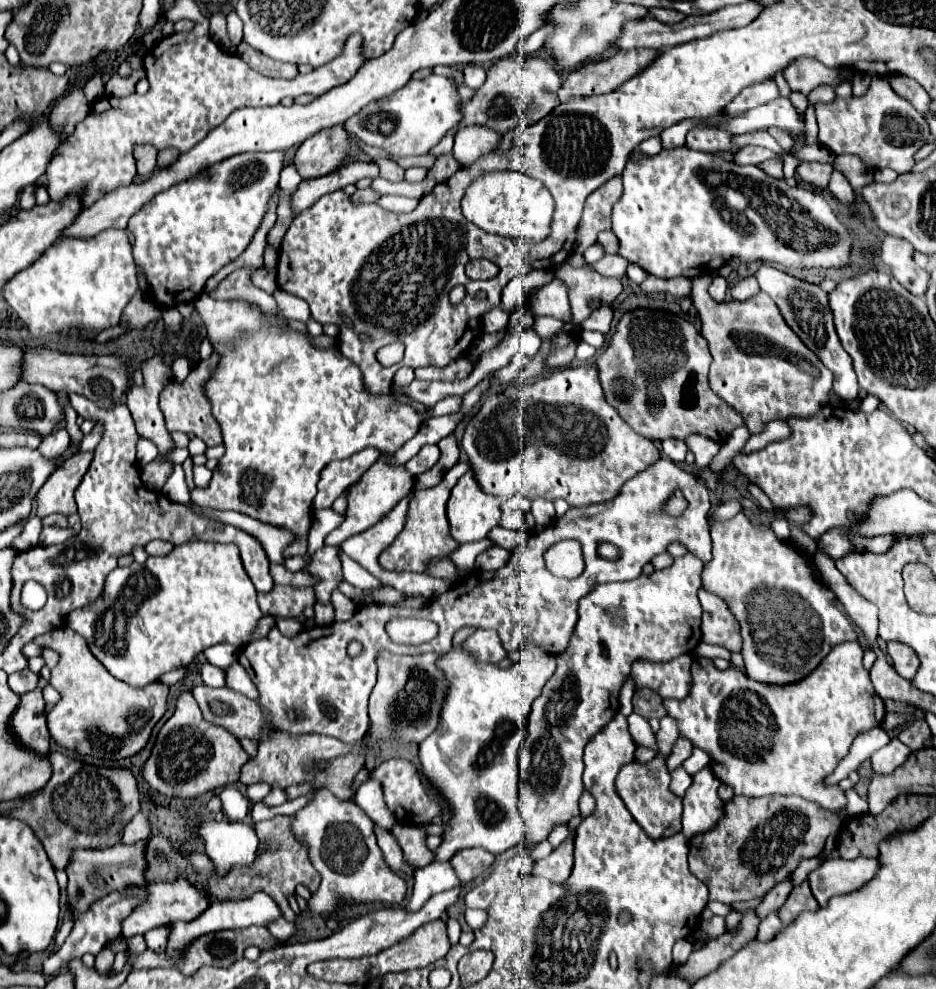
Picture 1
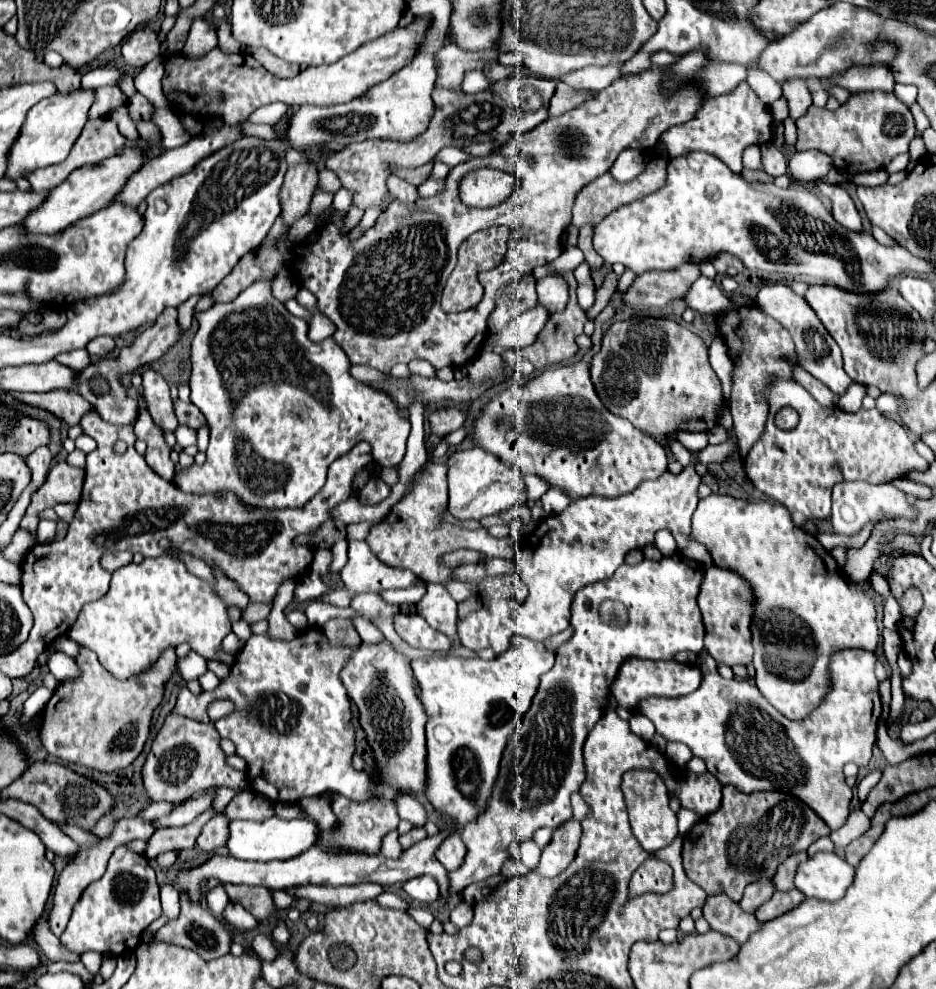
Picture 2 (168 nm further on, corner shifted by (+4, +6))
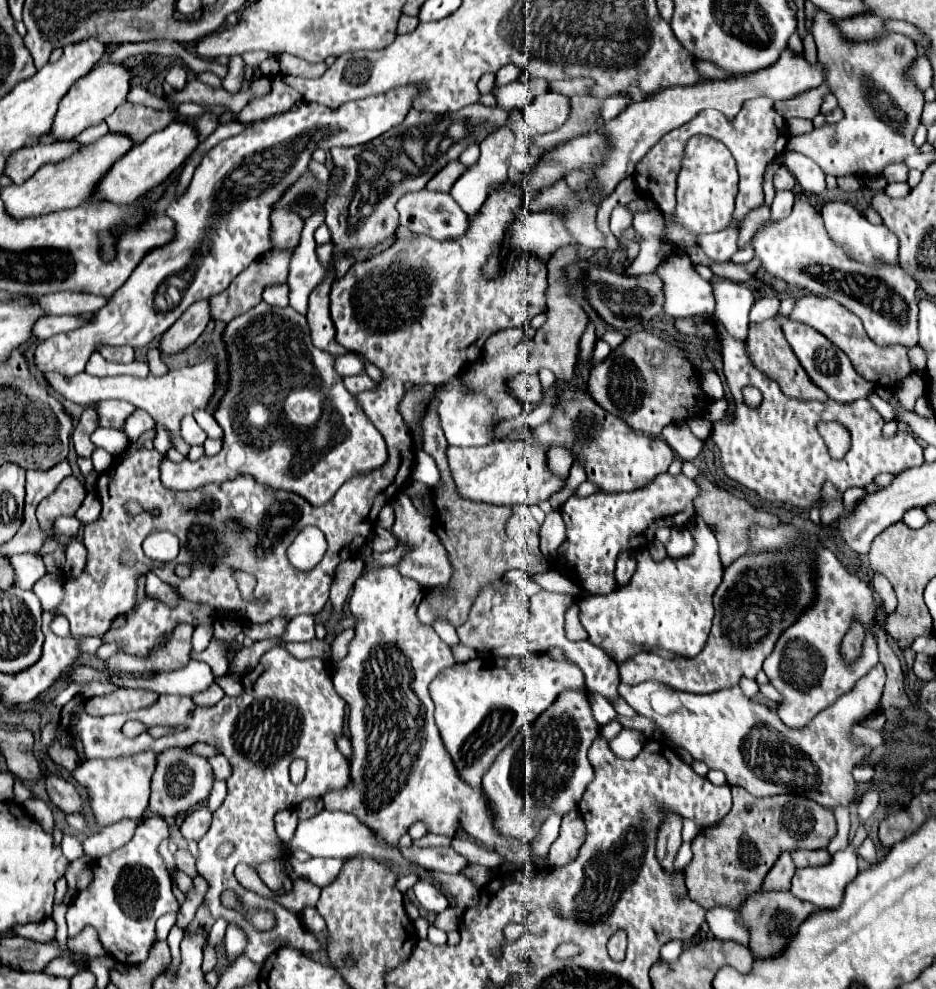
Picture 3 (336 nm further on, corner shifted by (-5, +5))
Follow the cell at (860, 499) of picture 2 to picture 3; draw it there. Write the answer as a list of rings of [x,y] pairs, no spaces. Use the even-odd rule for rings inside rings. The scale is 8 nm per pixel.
[[[847,488],[843,492],[843,502],[845,502],[845,514],[851,514],[853,512],[853,506],[863,498],[865,490],[863,488]]]

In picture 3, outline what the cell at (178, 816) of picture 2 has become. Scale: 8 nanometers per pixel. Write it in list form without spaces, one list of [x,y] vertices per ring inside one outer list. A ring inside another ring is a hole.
[[[151,816],[137,828],[133,840],[123,848],[101,856],[91,864],[93,880],[85,890],[79,890],[67,908],[69,936],[79,934],[87,924],[99,932],[101,944],[117,962],[137,966],[145,962],[149,950],[157,942],[155,922],[169,912],[179,910],[179,902],[171,892],[171,876],[167,864],[157,856],[157,846],[167,839],[167,822],[161,816]]]

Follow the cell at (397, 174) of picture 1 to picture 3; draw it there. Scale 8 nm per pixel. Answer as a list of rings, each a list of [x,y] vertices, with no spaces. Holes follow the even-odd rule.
[[[427,188],[419,192],[409,192],[397,202],[399,212],[399,224],[411,230],[413,234],[423,234],[429,238],[435,238],[439,242],[443,240],[457,240],[469,230],[469,216],[461,210],[461,206],[453,200],[451,194],[443,192],[431,192]]]

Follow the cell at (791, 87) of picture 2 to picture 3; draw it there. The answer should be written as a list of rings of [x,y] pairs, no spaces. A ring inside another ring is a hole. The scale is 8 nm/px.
[[[795,118],[795,120],[787,120],[787,128],[789,128],[789,134],[795,136],[795,134],[807,134],[807,132],[811,132],[813,124],[811,124],[811,120]]]

